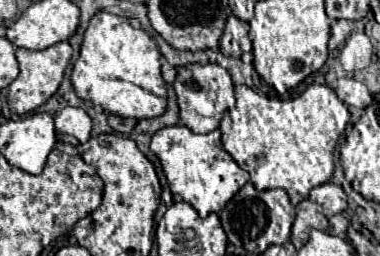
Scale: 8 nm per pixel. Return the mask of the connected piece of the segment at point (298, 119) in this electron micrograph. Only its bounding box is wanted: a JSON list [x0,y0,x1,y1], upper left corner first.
[218,84,350,204]

